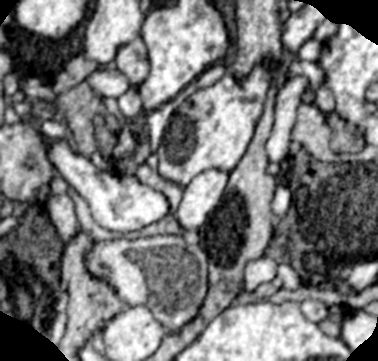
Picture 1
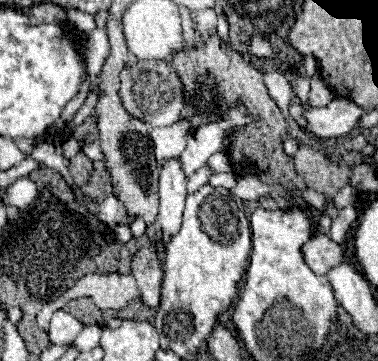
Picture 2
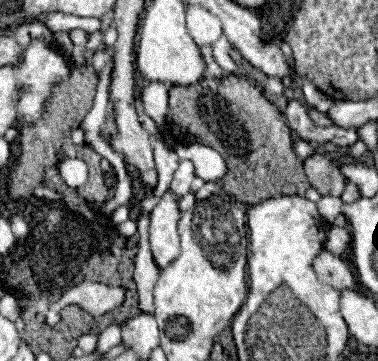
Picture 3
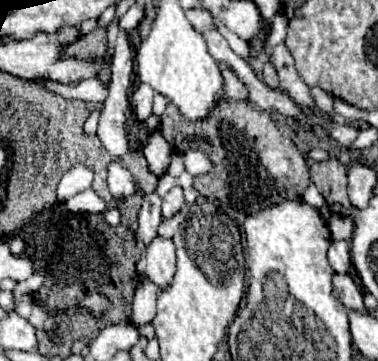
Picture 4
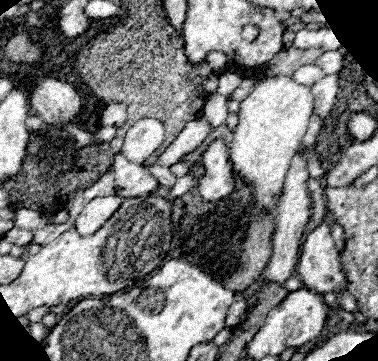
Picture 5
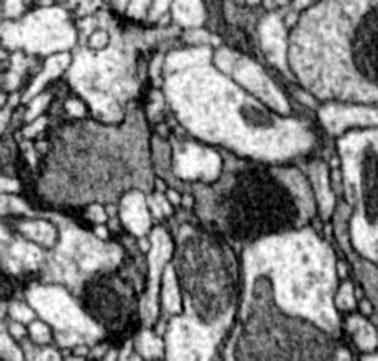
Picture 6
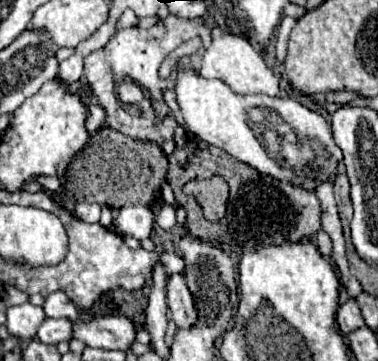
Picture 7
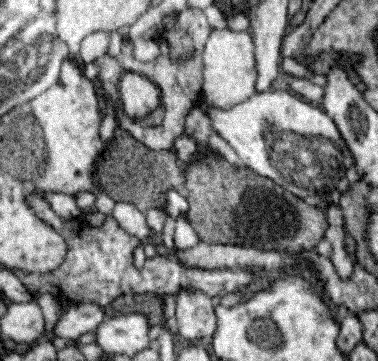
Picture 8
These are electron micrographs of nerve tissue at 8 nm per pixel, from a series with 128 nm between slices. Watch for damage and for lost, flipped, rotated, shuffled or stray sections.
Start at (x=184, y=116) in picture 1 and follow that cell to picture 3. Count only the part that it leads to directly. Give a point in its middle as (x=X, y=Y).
(x=196, y=297)

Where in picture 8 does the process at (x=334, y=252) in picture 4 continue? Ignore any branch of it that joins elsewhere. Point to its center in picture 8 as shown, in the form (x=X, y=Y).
(x=351, y=328)

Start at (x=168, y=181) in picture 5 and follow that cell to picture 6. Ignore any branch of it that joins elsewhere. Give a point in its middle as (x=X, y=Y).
(x=161, y=208)

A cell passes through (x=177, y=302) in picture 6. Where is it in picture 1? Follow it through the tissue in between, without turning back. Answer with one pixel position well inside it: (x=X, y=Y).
(x=202, y=195)

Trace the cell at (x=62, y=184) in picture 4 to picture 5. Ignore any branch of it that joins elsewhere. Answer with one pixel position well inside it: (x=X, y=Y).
(x=115, y=115)

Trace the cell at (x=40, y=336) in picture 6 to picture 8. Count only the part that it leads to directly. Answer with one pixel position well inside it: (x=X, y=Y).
(x=81, y=318)

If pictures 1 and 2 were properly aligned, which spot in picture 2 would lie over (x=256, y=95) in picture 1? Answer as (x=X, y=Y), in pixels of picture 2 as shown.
(x=184, y=289)

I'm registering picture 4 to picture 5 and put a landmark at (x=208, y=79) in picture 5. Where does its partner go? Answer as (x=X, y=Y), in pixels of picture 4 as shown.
(x=117, y=107)

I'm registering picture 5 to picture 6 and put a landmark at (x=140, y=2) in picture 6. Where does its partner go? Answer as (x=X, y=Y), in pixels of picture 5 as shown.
(x=307, y=38)

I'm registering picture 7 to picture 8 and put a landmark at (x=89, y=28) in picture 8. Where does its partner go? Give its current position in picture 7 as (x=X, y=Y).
(x=89, y=28)

